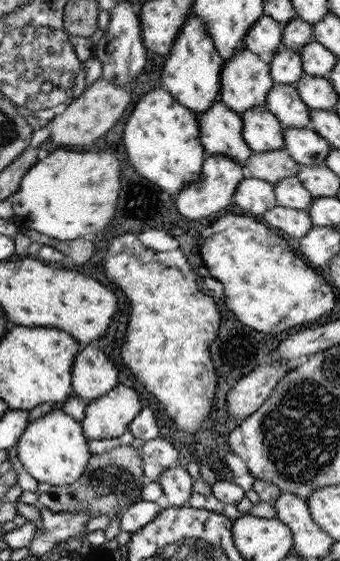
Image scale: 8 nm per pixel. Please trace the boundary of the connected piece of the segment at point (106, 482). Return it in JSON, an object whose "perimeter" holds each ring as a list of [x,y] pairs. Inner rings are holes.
{"perimeter":[[[116,444],[104,453],[90,455],[85,471],[75,482],[63,487],[51,487],[50,491],[37,495],[37,500],[40,506],[53,513],[85,512],[93,518],[101,514],[110,517],[109,525],[102,531],[105,540],[109,541],[120,532],[119,516],[123,510],[140,501],[139,494],[146,481],[139,451],[130,445]]]}

